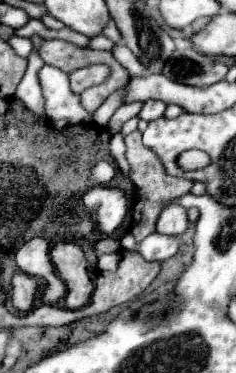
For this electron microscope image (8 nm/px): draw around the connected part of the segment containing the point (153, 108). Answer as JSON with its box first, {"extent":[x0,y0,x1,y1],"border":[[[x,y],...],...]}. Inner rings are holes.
{"extent":[138,99,166,121],"border":[[[152,99],[152,103],[144,103],[144,107],[142,107],[138,117],[146,119],[146,121],[154,121],[154,119],[164,117],[164,111],[166,111],[166,103]]]}

